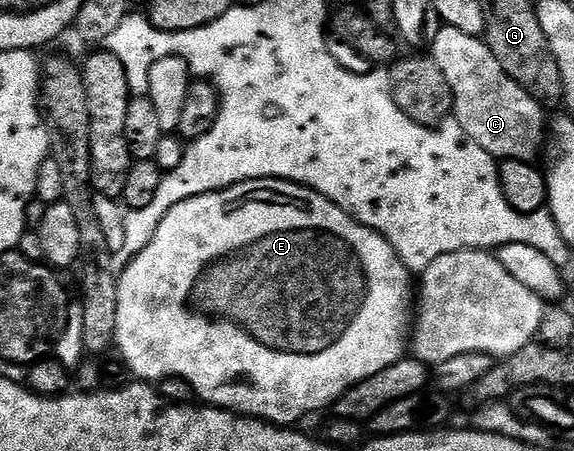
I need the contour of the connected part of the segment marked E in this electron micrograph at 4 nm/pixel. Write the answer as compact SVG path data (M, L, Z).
M277 177L240 181L229 189L204 193L171 207L159 223L149 246L120 270L117 290L119 311L115 349L121 352L130 371L137 376L134 378L145 383L160 383L166 377L183 377L191 383L202 402L282 427L296 426L300 417L317 413L328 405L330 408L355 383L371 379L371 375L379 375L379 371L400 361L406 356L411 341L411 322L415 317L414 278L389 240L382 233L360 225L350 213L344 213L316 189L307 189L304 185L281 181Z

